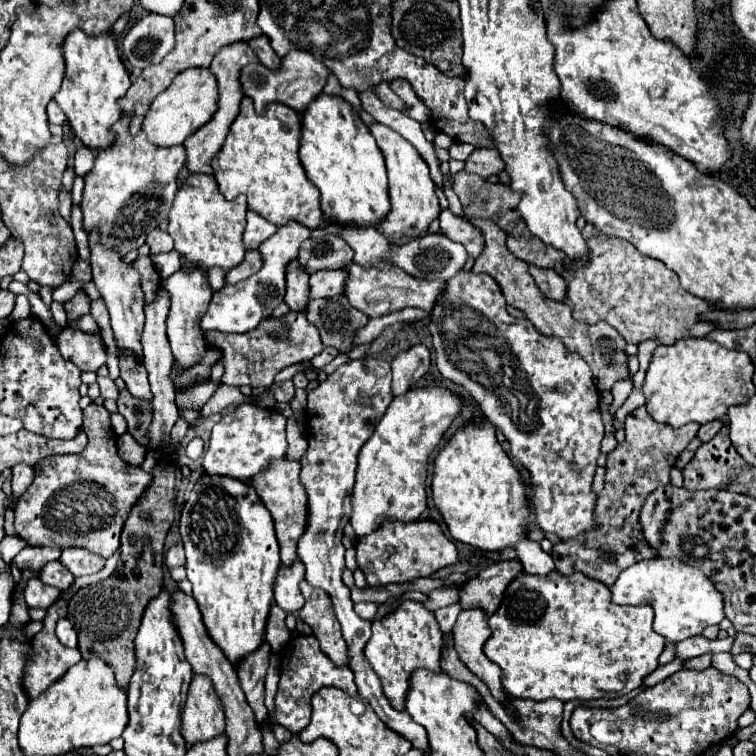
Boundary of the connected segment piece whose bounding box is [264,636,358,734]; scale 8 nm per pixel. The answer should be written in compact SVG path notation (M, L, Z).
M294 636L290 642L282 648L282 666L280 666L280 682L274 698L274 714L264 720L268 728L272 730L274 724L284 726L286 730L298 734L308 722L310 722L310 698L316 690L322 686L340 686L340 690L348 694L358 694L354 684L354 674L348 666L336 666L318 646L318 640L314 636Z

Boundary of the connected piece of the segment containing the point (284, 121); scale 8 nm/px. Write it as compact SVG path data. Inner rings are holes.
M242 98L240 114L232 122L220 152L212 158L212 170L226 200L244 194L248 208L268 222L284 226L288 220L296 220L314 230L324 218L318 204L318 188L306 178L298 160L300 126L300 114L284 104L272 102L264 108L264 114L256 114L252 100Z

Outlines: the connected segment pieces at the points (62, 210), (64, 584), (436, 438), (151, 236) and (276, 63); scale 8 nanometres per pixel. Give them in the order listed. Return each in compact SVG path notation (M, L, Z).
M62 188L59 194L59 213L60 215L70 223L71 221L71 206L72 206L72 197L71 192L67 191L65 188Z
M58 560L56 562L48 562L42 570L40 570L40 580L48 586L54 586L58 590L68 590L68 586L72 586L74 576L70 574L70 570L66 566L62 566Z
M414 388L402 396L394 396L394 402L358 454L350 516L358 538L374 532L386 520L416 522L424 516L428 458L440 448L442 436L460 414L462 404L462 398L446 388Z
M158 228L148 232L148 240L146 240L146 242L150 244L150 252L152 252L152 254L170 252L170 250L172 250L172 246L174 246L174 242L172 242L170 234L168 234L168 232L162 232L162 230L158 230Z
M258 36L258 38L252 38L248 44L254 48L258 60L260 60L264 66L268 66L268 68L272 68L272 70L280 70L280 62L282 62L282 60L280 60L280 56L276 56L276 52L272 50L268 38Z

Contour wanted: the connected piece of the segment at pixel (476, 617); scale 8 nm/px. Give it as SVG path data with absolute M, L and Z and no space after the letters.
M478 608L462 610L454 628L454 648L460 656L460 660L500 698L506 702L506 696L502 692L502 678L500 678L500 666L496 666L492 660L488 660L482 652L484 642L490 638L490 626L486 614Z

